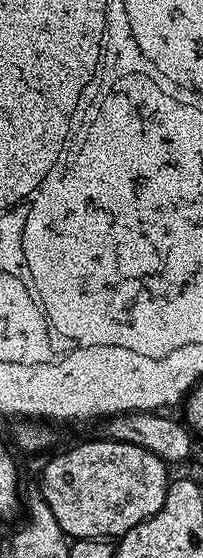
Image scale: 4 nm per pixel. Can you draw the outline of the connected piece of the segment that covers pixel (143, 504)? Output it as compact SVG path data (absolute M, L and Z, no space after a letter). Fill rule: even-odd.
M108 439L100 440L101 441L85 441L82 445L77 445L74 449L67 450L66 453L57 453L41 469L40 495L47 503L47 507L51 507L51 515L55 515L55 519L59 519L59 527L61 530L63 530L66 537L70 539L80 539L83 537L119 539L124 533L131 531L131 527L143 523L148 517L153 517L155 511L159 511L159 507L163 507L163 499L169 490L171 474L165 470L168 469L166 462L160 461L155 455L151 455L151 451L143 451L143 447L135 447L135 443L119 443L118 441L110 441Z

